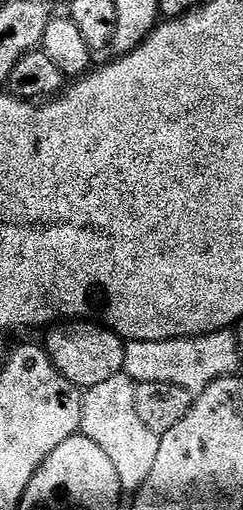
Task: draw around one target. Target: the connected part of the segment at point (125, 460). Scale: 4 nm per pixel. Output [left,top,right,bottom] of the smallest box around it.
[79,375,159,493]

